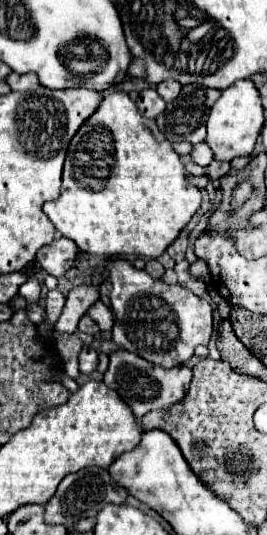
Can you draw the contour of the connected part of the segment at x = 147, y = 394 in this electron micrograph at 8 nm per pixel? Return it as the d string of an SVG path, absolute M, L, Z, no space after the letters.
M126 350L112 352L110 366L104 372L104 384L120 394L120 398L132 408L136 420L140 420L150 410L170 408L172 404L180 402L190 388L190 380L192 380L192 370L188 366L174 366L174 368L156 366Z

